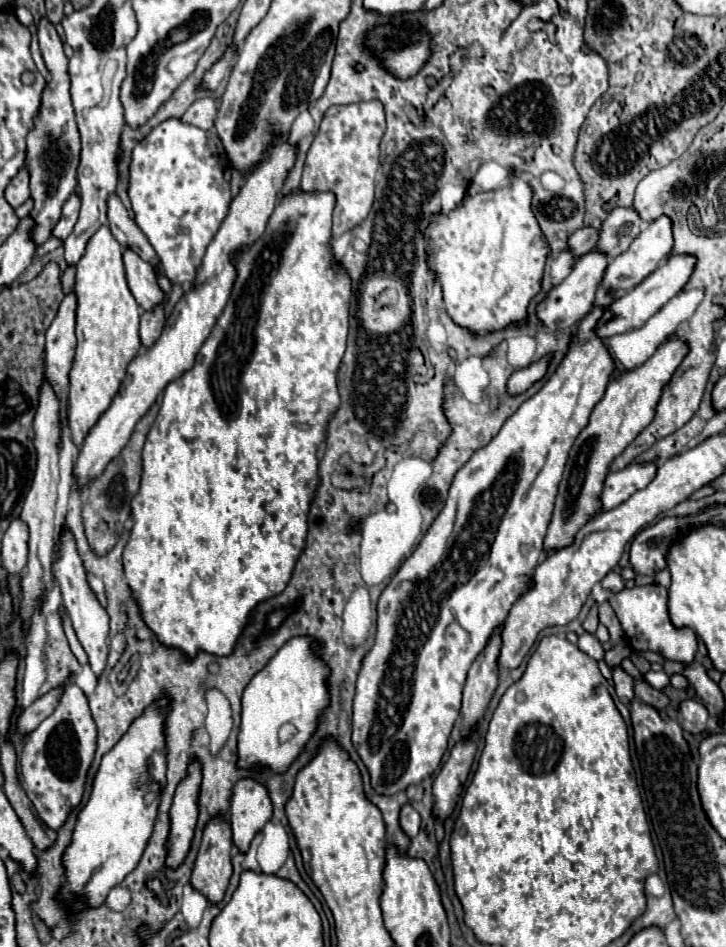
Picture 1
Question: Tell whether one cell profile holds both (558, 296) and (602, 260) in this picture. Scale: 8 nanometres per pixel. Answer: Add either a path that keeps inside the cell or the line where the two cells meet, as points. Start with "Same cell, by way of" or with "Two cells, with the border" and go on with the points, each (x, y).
Same cell, by way of (580, 273)

